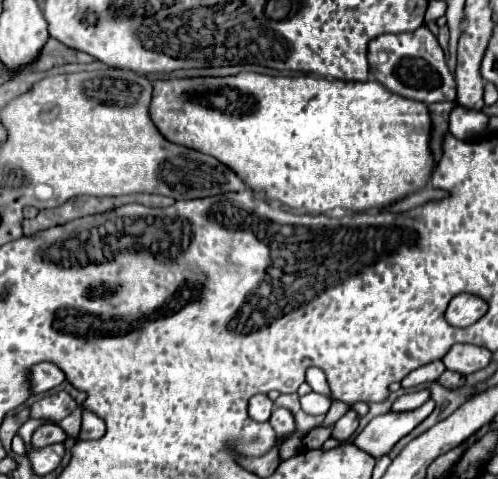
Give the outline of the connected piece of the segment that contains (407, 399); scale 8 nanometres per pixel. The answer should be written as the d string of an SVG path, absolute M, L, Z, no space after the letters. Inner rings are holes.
M418 390L418 392L408 392L408 394L404 394L404 396L400 396L396 402L394 402L394 406L392 406L392 410L394 412L406 412L406 410L416 410L418 406L422 406L426 400L430 398L430 392L428 390Z

